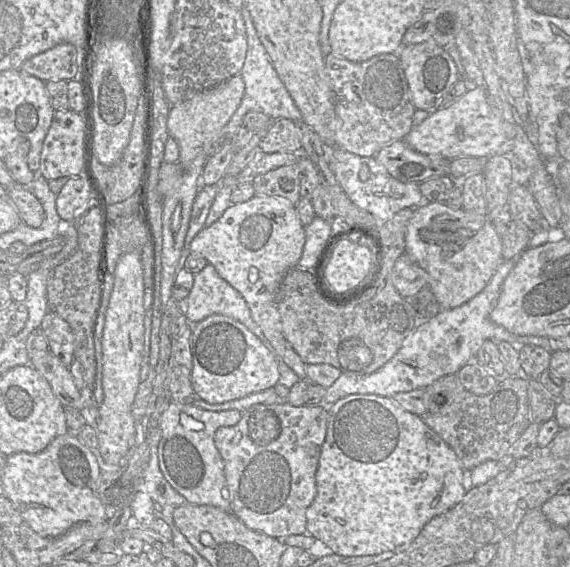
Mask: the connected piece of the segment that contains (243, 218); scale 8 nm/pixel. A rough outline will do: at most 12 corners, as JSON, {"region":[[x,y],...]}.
{"region":[[289,200],[231,204],[189,245],[299,377],[276,294],[305,227]]}

